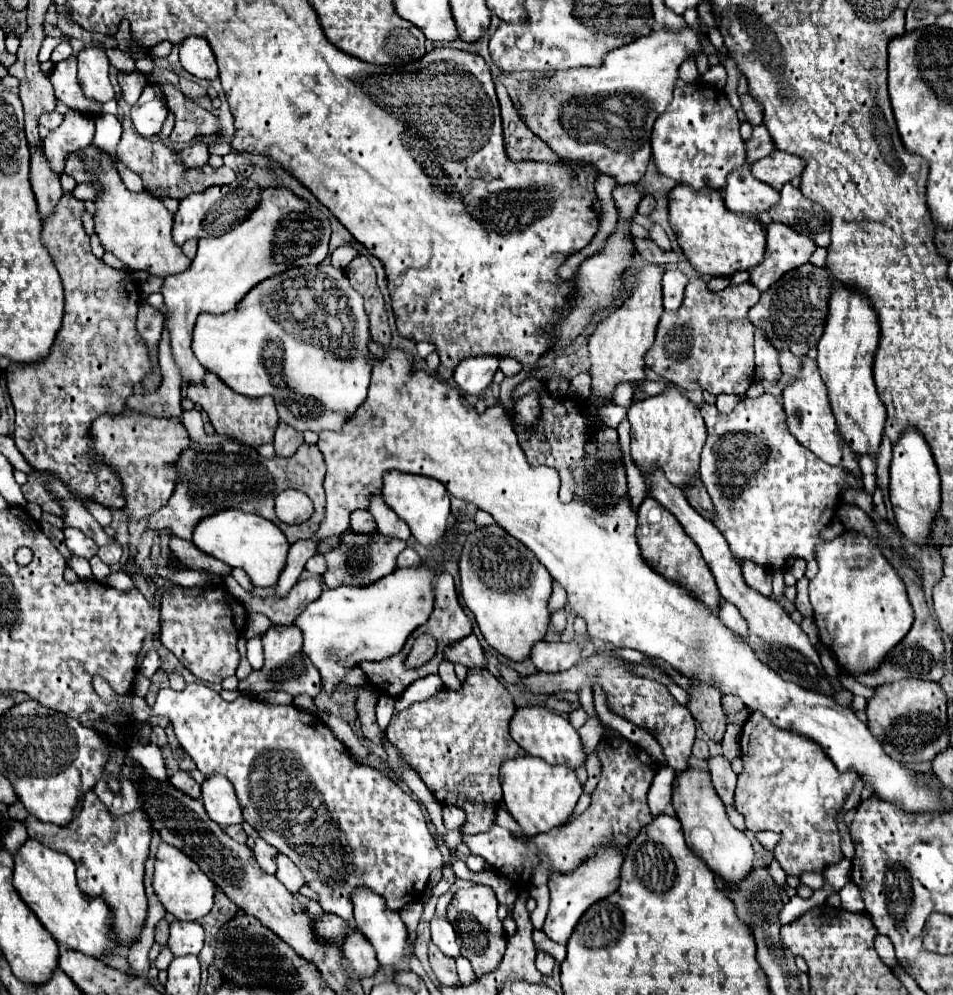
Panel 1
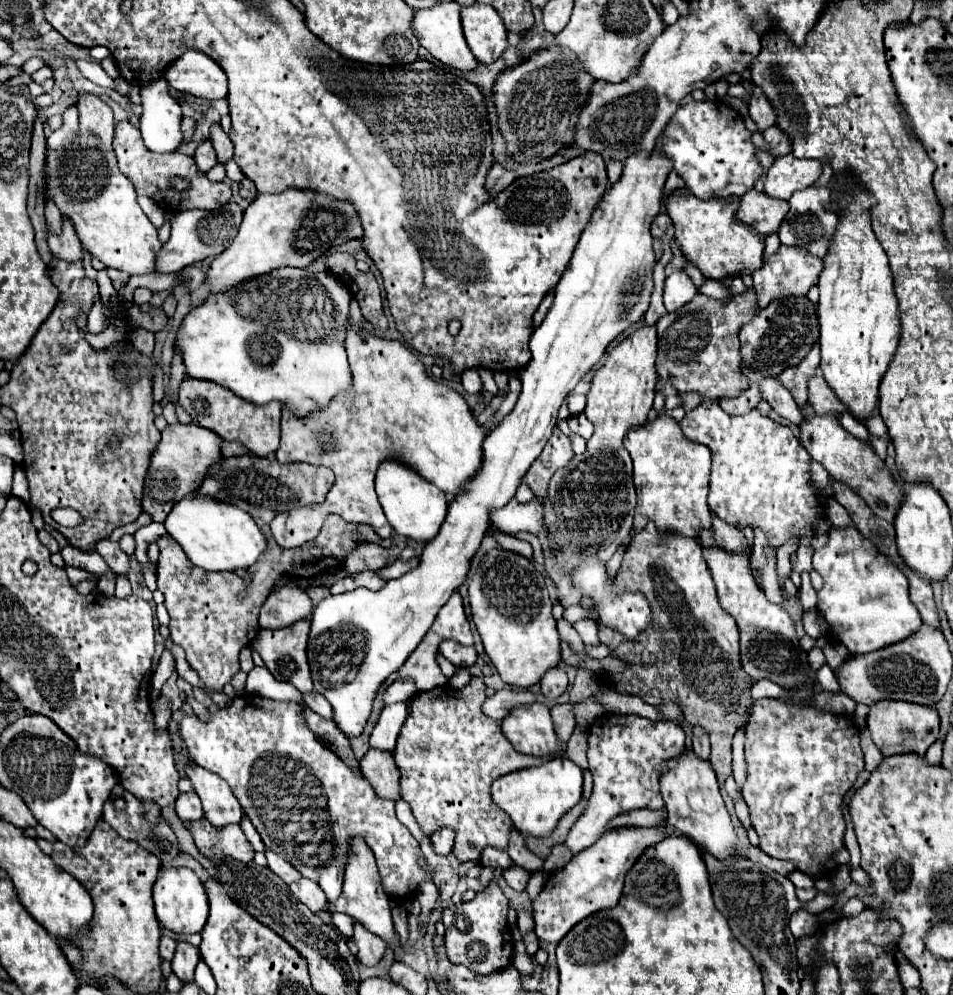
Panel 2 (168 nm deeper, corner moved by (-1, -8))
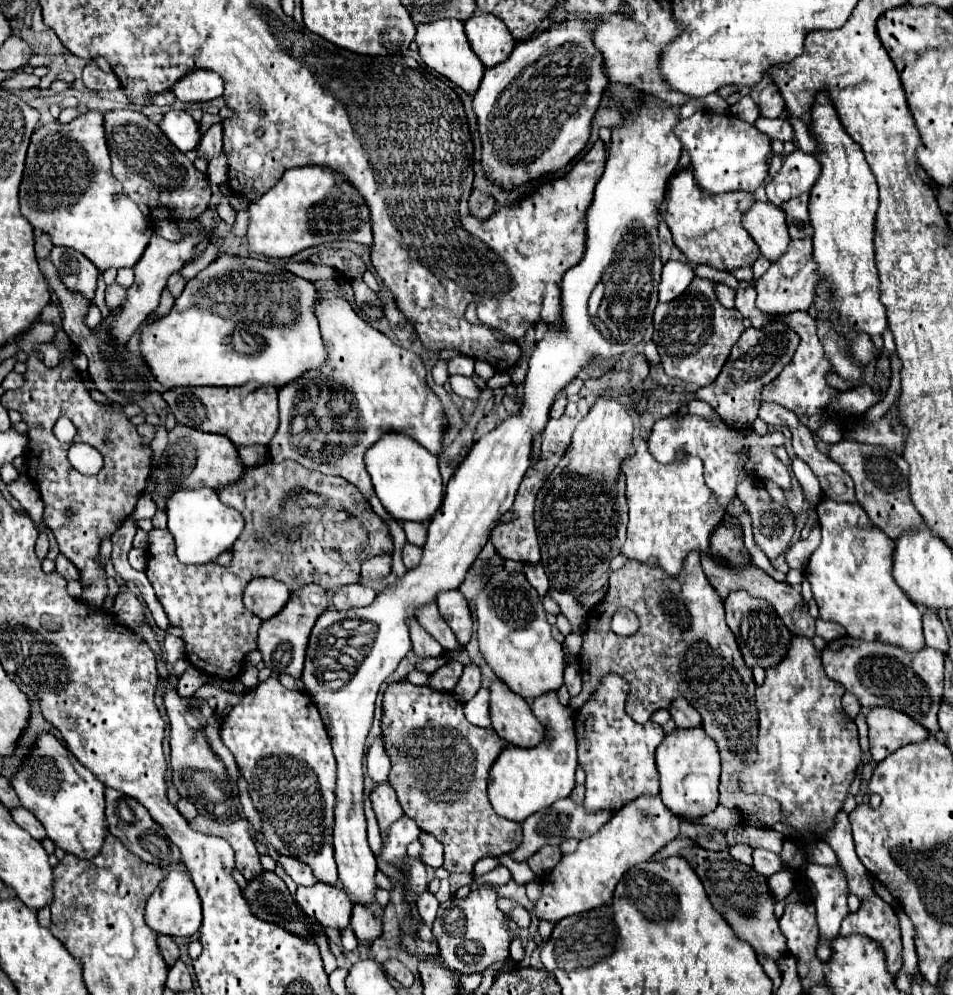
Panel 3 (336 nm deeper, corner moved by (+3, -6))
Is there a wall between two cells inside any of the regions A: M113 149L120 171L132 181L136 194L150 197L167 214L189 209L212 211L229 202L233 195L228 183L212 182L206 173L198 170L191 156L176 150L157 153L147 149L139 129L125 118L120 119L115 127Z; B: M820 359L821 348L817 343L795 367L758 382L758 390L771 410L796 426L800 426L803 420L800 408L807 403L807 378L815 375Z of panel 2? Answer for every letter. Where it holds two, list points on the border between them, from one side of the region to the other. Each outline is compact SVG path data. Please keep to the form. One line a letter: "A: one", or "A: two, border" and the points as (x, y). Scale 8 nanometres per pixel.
A: one
B: two, border (777, 376), (789, 392), (799, 408)

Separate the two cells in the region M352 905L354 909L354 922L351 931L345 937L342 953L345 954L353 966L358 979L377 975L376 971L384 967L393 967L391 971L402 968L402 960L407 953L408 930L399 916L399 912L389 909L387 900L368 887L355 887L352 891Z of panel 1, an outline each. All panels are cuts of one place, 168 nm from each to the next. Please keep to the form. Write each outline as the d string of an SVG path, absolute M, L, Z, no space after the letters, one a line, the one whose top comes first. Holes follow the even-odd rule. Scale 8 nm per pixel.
M363 886L355 887L355 890L352 891L352 905L354 909L354 922L352 925L360 929L366 940L370 941L370 945L373 945L380 969L393 967L391 971L400 970L403 964L402 960L407 953L408 930L399 916L399 912L389 909L386 899L383 899L381 895L375 893L372 889Z
M351 925L351 931L348 932L341 946L342 953L353 966L358 979L375 976L376 971L380 971L373 945L370 945L370 941L366 940L365 935L356 926Z

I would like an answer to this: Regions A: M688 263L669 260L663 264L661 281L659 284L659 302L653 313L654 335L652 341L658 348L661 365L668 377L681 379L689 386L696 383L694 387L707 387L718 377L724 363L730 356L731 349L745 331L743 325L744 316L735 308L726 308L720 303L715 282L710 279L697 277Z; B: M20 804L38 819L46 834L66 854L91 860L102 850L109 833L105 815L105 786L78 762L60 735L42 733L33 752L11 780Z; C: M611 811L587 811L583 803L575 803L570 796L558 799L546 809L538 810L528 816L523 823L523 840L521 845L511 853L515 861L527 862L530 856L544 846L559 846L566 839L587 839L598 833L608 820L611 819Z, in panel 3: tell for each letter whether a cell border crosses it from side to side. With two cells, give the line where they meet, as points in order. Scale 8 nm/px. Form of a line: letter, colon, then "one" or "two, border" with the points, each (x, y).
A: two, border (695, 276), (685, 289), (672, 300), (659, 302)
B: one
C: one

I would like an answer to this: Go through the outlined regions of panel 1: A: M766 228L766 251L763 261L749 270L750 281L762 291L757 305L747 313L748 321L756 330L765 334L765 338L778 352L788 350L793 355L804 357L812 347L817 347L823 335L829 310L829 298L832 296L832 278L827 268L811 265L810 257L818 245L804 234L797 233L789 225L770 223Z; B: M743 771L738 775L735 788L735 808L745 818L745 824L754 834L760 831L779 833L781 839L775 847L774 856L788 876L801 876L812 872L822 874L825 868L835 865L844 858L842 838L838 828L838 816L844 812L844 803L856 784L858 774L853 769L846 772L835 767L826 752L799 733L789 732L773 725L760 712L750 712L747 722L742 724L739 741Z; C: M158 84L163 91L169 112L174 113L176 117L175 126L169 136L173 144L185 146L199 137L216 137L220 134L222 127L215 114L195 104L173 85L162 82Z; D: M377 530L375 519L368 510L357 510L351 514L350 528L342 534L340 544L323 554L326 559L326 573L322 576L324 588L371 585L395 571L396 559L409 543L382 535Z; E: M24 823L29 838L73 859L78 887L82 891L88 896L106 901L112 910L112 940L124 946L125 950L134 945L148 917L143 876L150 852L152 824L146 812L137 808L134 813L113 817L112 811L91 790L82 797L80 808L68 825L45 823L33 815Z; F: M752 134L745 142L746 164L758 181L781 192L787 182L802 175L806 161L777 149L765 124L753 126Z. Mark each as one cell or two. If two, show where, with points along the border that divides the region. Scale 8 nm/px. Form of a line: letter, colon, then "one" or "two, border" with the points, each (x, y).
A: two, border (810, 262), (789, 270), (762, 292)
B: one
C: one
D: two, border (350, 529), (356, 533), (377, 532)
E: one
F: two, border (775, 147), (767, 155), (749, 165)

